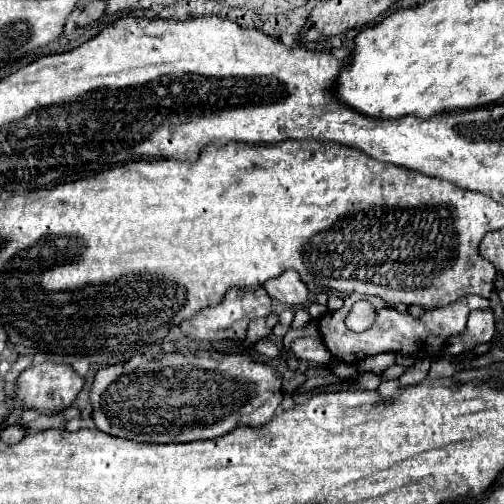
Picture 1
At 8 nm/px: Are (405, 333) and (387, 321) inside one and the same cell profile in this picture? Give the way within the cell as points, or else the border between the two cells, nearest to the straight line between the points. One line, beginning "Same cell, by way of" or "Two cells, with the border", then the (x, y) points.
Same cell, by way of (394, 317)

